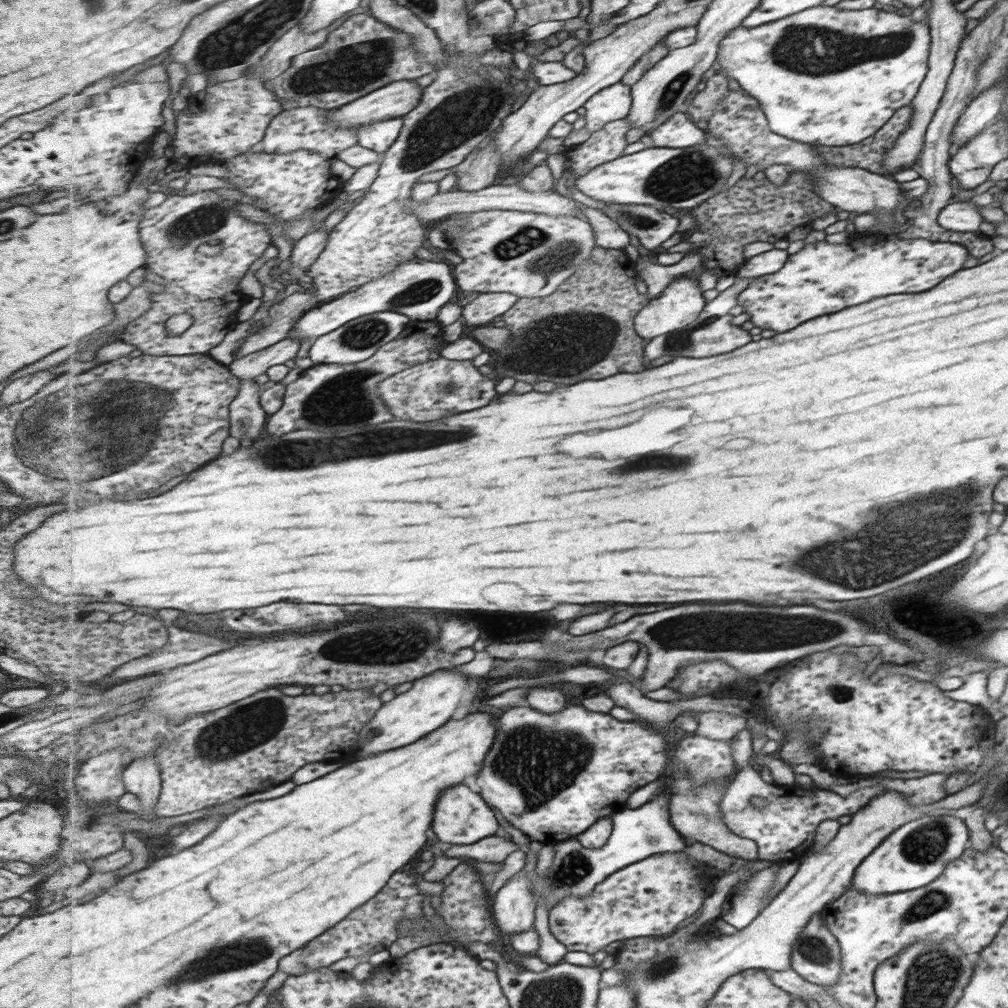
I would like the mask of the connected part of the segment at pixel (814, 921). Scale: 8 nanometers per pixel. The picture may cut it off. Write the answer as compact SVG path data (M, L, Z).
M812 914L804 932L791 946L791 970L822 987L836 984L842 970L838 941L826 922L821 914Z

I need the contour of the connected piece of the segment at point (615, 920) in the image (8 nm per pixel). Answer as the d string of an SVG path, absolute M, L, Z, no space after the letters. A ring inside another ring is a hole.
M685 850L679 853L654 854L645 861L626 866L611 874L584 897L573 895L563 898L550 909L550 929L555 938L567 946L569 952L585 952L591 955L602 951L607 944L617 940L623 942L639 937L669 936L676 932L679 924L683 924L687 918L695 916L703 908L705 898L713 892L712 885L719 882L721 874L725 876L725 872L717 871L710 871L708 874L699 873L701 867L710 869L703 862L695 861Z

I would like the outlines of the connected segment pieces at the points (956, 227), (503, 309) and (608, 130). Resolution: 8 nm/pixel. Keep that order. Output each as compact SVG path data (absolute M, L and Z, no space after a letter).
M973 202L947 204L937 214L937 224L951 232L976 232L982 222L977 210L977 204Z
M507 292L479 293L475 299L464 306L463 318L474 328L489 325L501 318L519 300L521 298L517 294Z
M625 117L606 124L580 145L567 149L563 169L568 178L577 181L594 168L621 158L629 144L627 132L633 127L632 120Z

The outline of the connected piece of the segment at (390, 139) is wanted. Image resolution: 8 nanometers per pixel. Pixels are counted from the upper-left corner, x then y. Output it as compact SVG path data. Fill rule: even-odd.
M404 117L367 123L358 129L359 144L384 154L398 141L404 125Z

